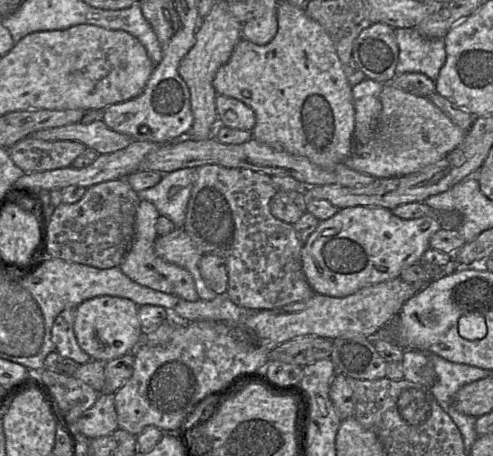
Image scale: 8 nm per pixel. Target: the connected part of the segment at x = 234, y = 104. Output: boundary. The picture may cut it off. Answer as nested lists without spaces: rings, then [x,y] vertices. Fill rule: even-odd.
[[[216,95],[218,125],[232,129],[252,131],[256,124],[254,111],[245,103],[224,95]]]

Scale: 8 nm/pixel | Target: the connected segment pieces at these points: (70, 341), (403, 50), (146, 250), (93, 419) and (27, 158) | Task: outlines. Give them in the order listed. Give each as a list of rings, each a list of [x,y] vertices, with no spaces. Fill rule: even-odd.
[[[66,307],[58,314],[52,326],[51,338],[56,345],[56,351],[63,357],[72,359],[78,364],[84,364],[91,358],[79,347],[75,337],[75,308]]]
[[[396,28],[399,48],[396,75],[422,73],[434,82],[446,61],[444,38],[427,39],[416,28]]]
[[[140,200],[135,216],[134,238],[119,268],[127,277],[142,286],[172,294],[187,301],[197,301],[200,298],[190,273],[178,265],[166,262],[155,254],[154,243],[158,237],[156,221],[159,215],[156,207],[151,202]]]
[[[99,393],[96,402],[70,426],[75,434],[89,439],[107,436],[119,428],[114,394]]]
[[[28,136],[6,149],[12,161],[30,173],[71,167],[86,148],[78,141],[45,141]]]

